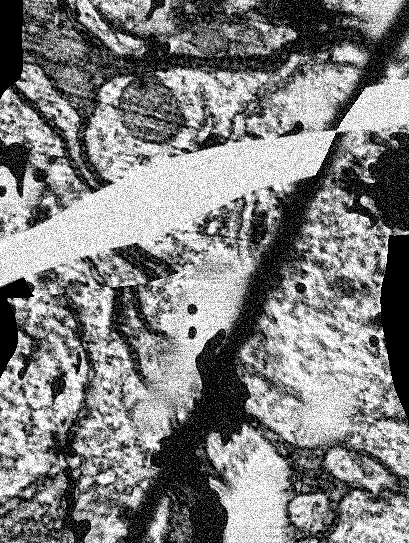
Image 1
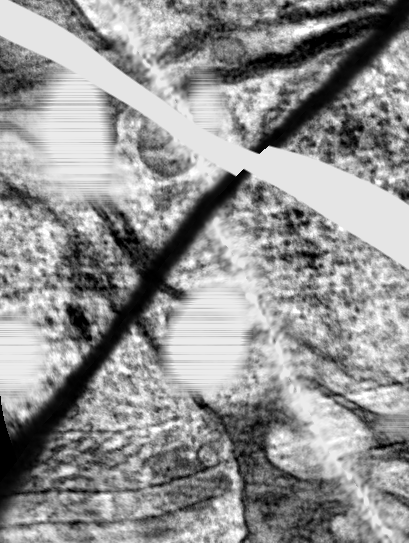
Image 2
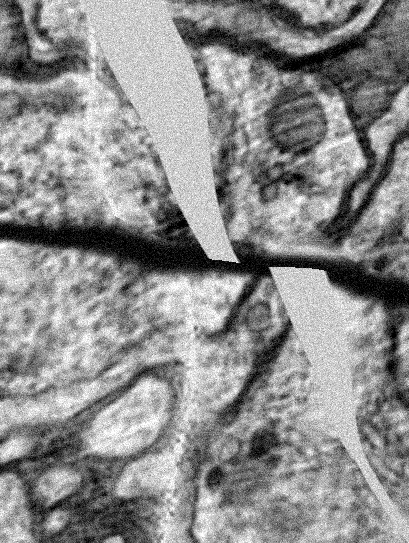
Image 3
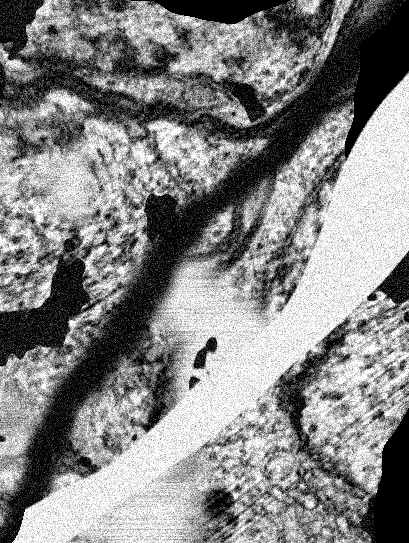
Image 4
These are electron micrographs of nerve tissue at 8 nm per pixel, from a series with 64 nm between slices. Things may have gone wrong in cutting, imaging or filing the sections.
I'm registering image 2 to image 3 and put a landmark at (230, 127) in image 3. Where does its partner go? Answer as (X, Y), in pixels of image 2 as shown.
(248, 141)

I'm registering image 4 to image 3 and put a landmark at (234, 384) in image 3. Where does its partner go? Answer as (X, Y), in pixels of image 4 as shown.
(137, 417)

